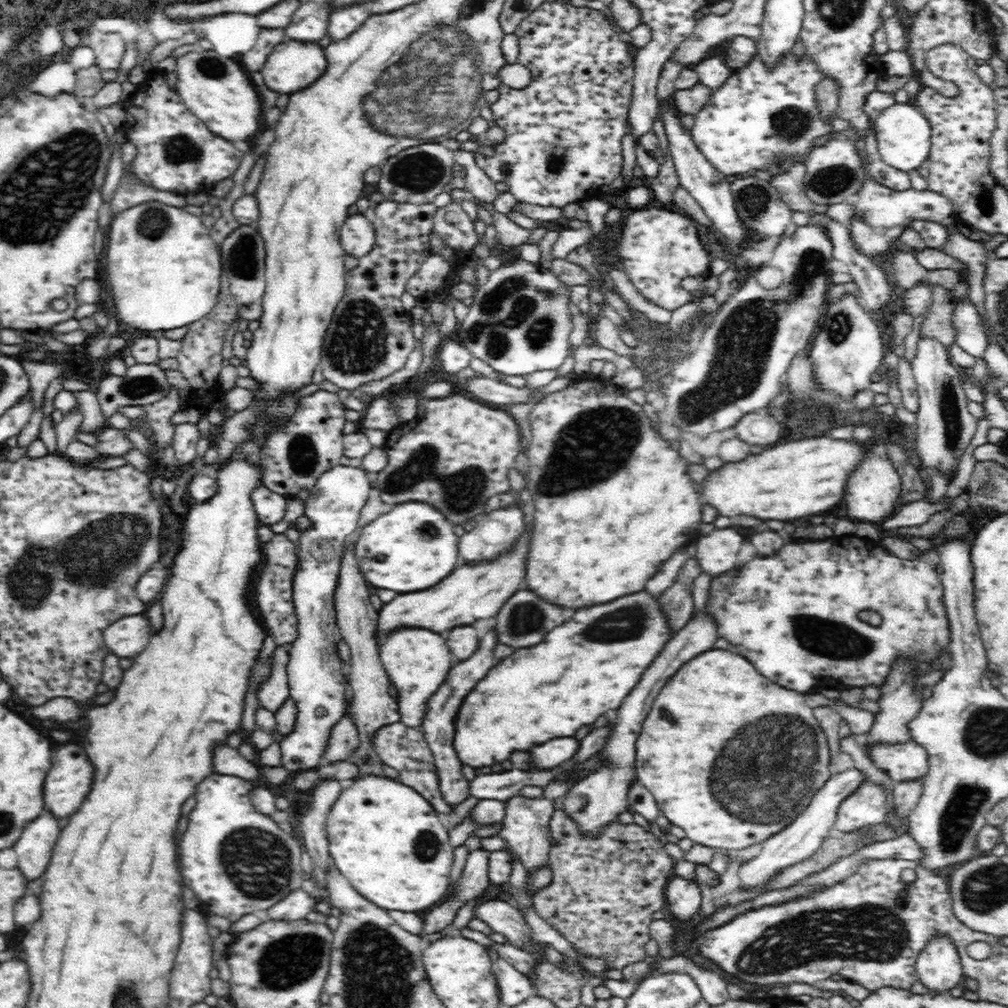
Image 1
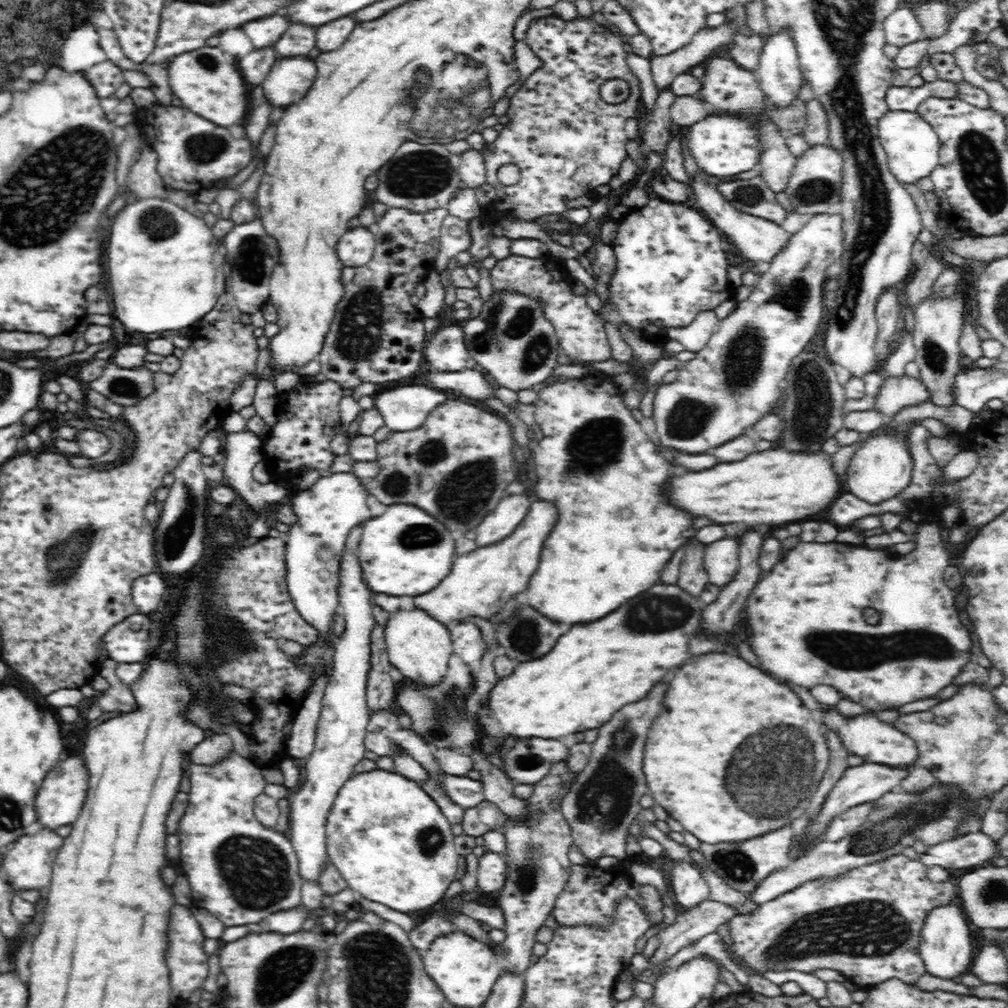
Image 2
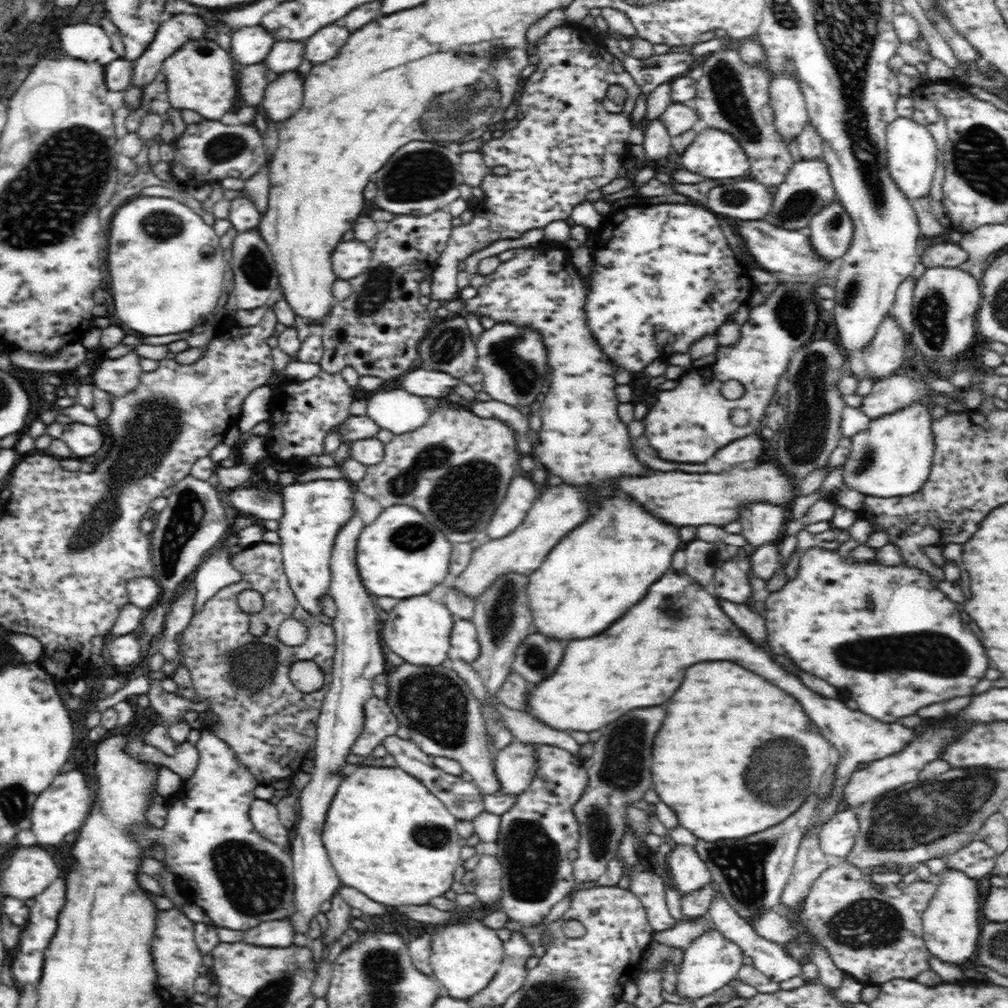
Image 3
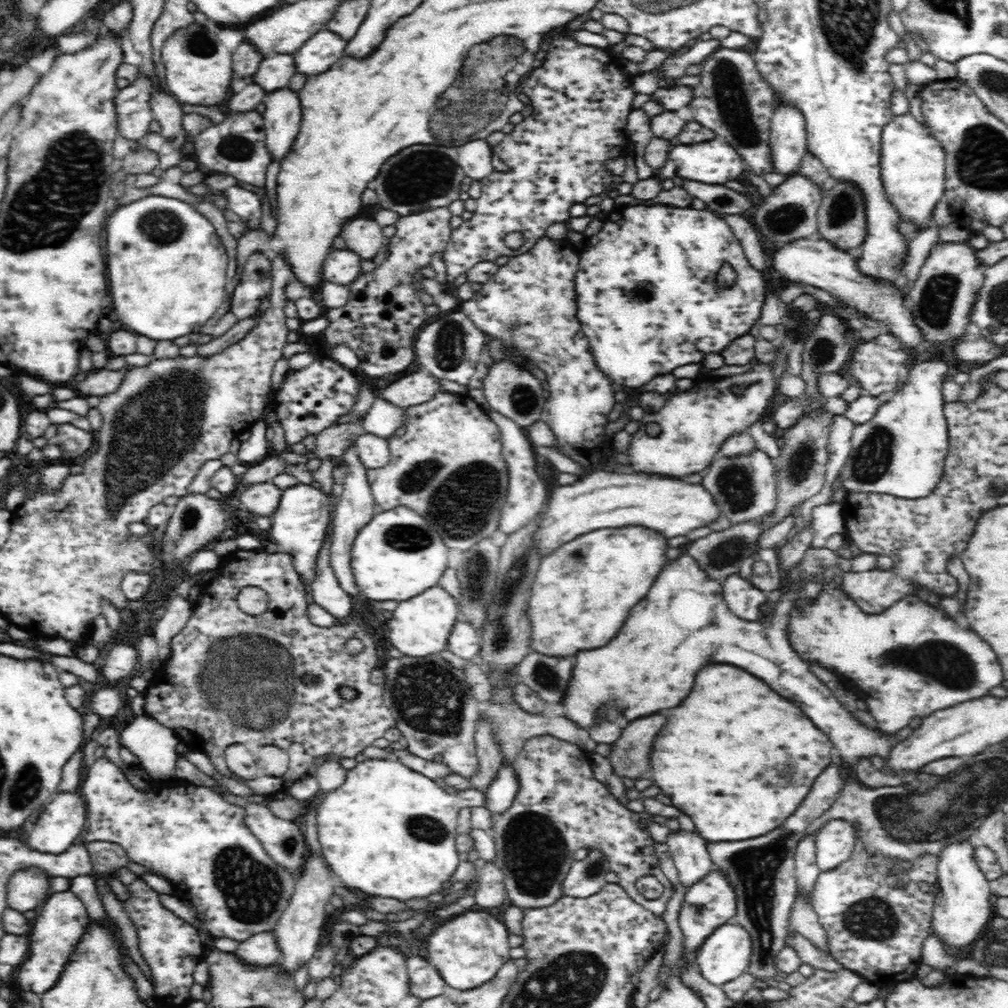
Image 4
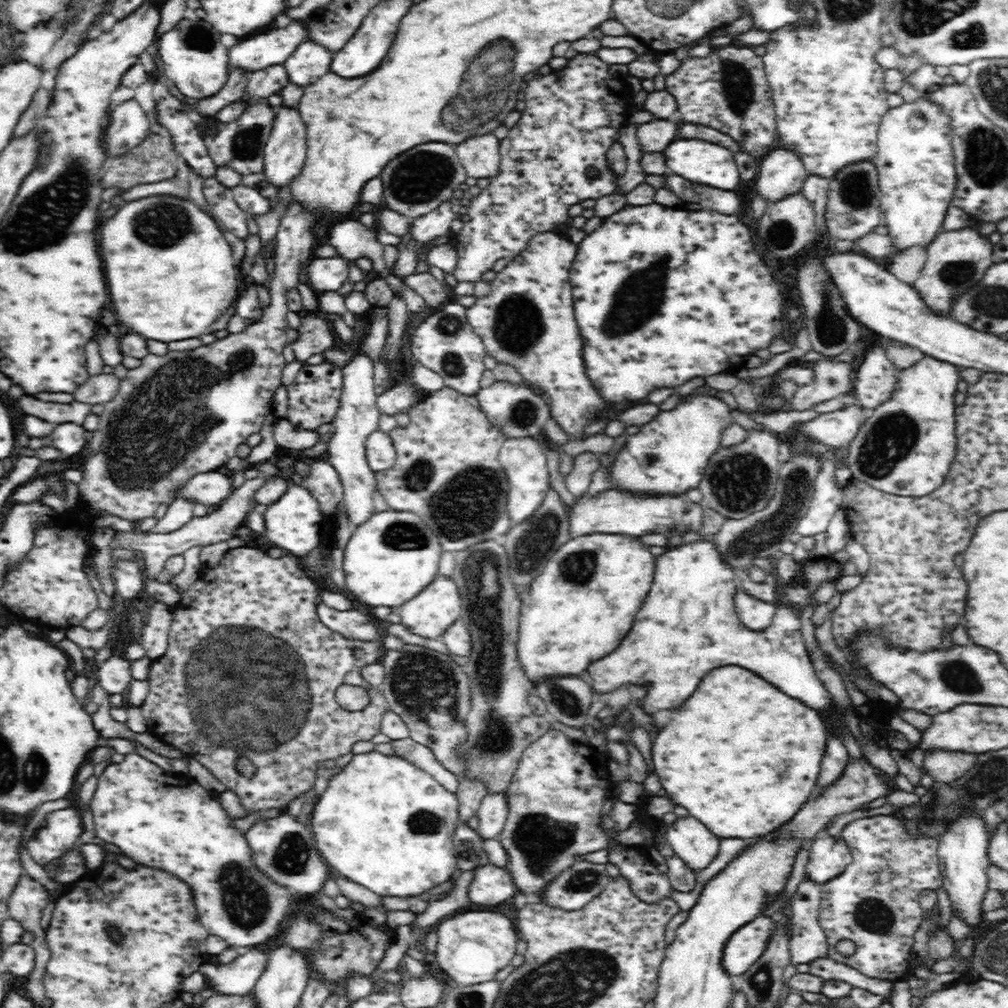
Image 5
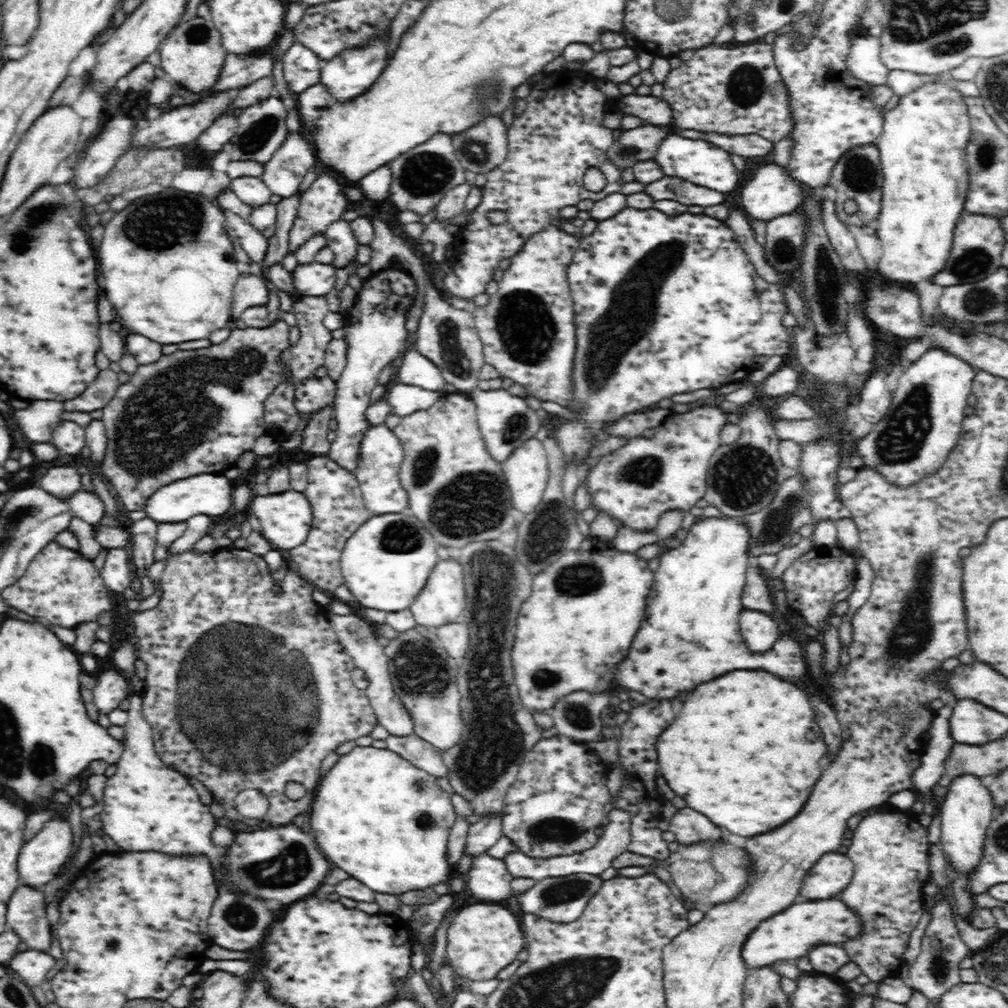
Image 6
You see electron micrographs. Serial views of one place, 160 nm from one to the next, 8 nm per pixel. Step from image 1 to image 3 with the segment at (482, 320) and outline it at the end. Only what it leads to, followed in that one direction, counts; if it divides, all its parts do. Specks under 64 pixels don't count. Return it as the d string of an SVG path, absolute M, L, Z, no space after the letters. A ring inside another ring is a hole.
M495 323L472 339L476 365L484 374L482 384L486 394L510 406L524 406L536 401L536 396L540 394L538 388L542 388L540 382L544 382L549 374L546 345L538 331L514 323Z

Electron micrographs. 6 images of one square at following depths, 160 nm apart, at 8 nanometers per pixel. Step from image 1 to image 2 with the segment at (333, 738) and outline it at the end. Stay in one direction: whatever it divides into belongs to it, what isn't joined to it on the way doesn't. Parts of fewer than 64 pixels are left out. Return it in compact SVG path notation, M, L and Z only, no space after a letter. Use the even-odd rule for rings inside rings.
M348 552L342 559L340 570L340 604L346 614L345 630L342 636L333 641L333 669L329 674L322 700L321 713L316 732L315 748L305 759L306 782L293 791L288 797L288 837L298 854L299 874L306 880L319 880L325 870L328 854L326 850L326 834L324 824L334 800L352 775L354 766L364 759L367 752L364 740L369 724L369 707L366 704L366 687L368 686L370 670L370 640L374 628L372 616L372 595L374 592L362 582L358 560Z

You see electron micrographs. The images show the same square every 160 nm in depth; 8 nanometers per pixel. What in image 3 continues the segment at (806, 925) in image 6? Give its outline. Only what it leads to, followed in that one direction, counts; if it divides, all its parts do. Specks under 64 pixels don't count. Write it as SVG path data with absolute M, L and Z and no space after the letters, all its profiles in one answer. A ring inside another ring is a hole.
M717 929L704 933L682 952L682 960L676 970L674 994L694 1001L716 992L730 980L737 978L738 968L743 965L742 955L742 949L730 940L722 938Z

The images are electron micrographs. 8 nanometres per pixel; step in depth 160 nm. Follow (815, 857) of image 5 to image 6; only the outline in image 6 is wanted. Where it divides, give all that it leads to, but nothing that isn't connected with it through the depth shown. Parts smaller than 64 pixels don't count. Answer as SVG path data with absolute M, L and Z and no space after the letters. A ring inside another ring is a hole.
M829 852L823 855L802 880L801 898L816 901L841 894L854 875L854 864L846 853Z

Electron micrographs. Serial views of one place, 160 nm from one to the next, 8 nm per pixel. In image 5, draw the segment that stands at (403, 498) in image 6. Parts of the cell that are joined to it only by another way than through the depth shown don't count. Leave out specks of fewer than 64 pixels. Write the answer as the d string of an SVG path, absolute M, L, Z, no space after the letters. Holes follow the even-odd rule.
M380 430L374 431L365 442L366 458L375 474L386 471L396 464L397 452L389 434Z

